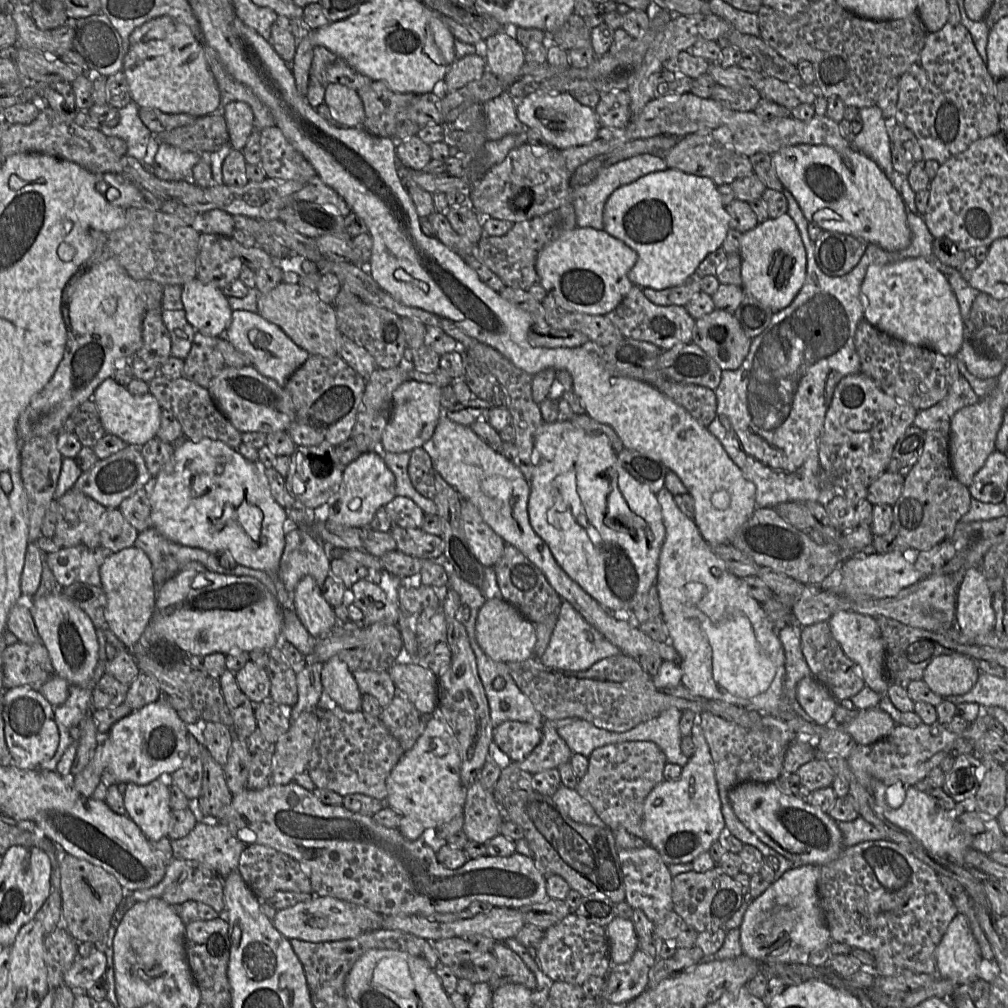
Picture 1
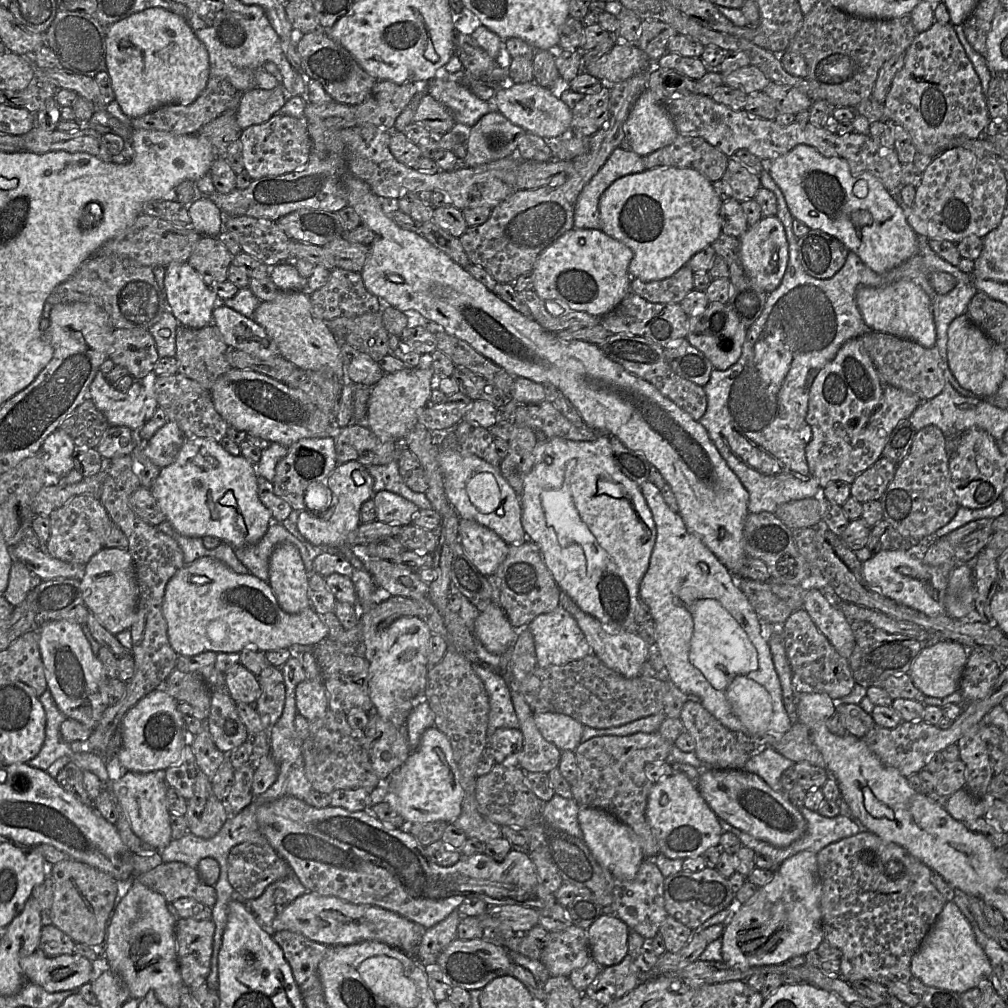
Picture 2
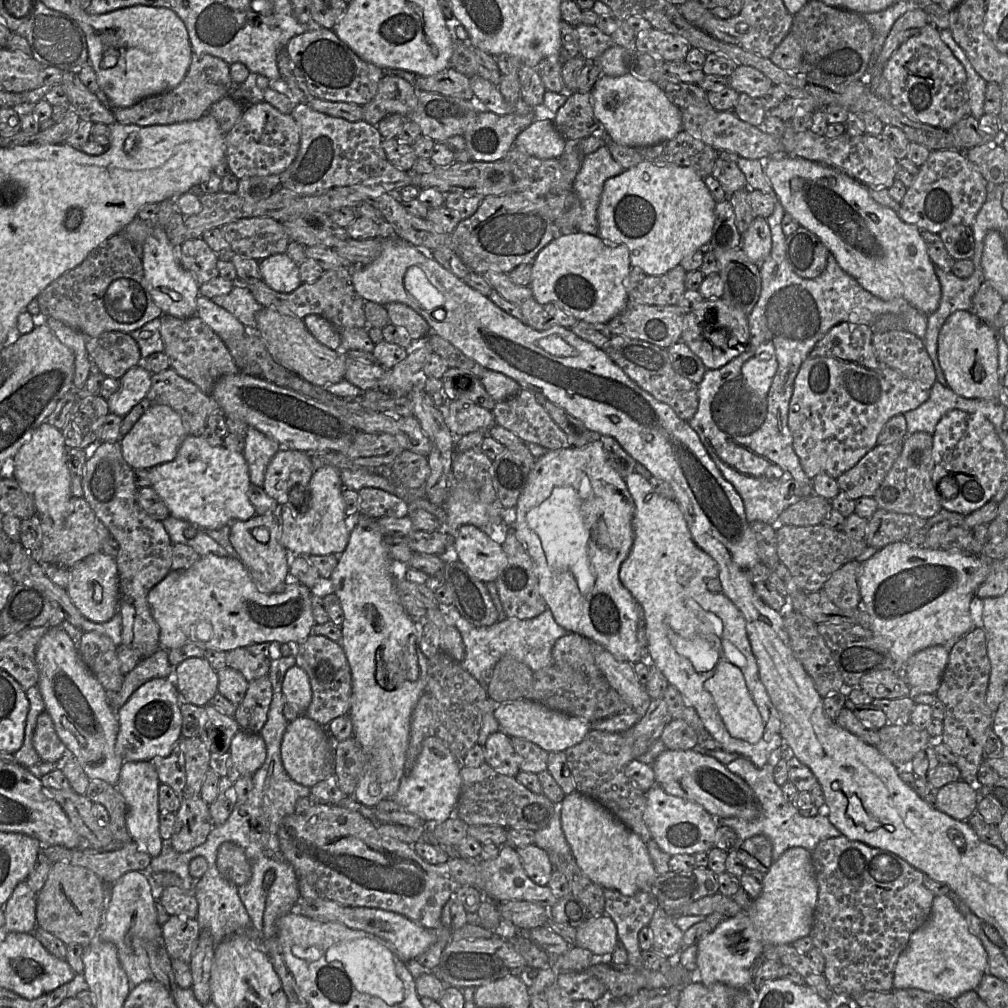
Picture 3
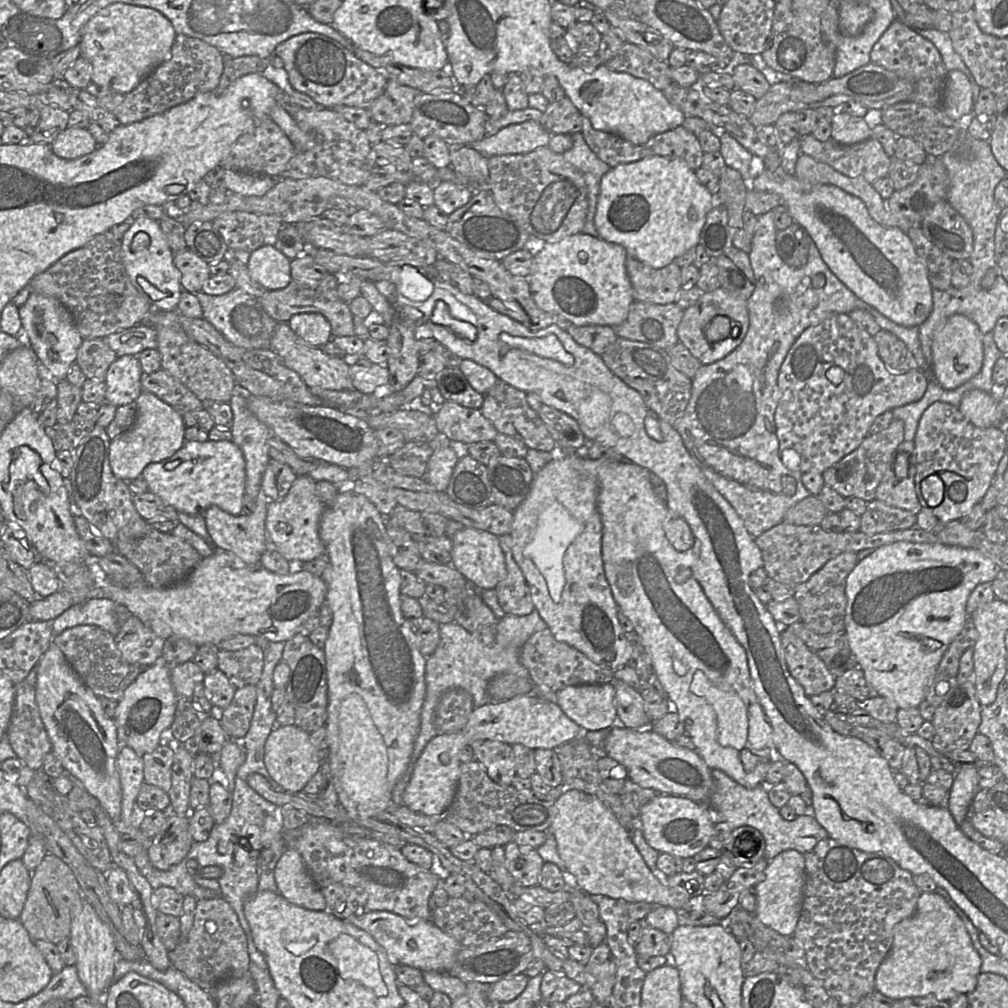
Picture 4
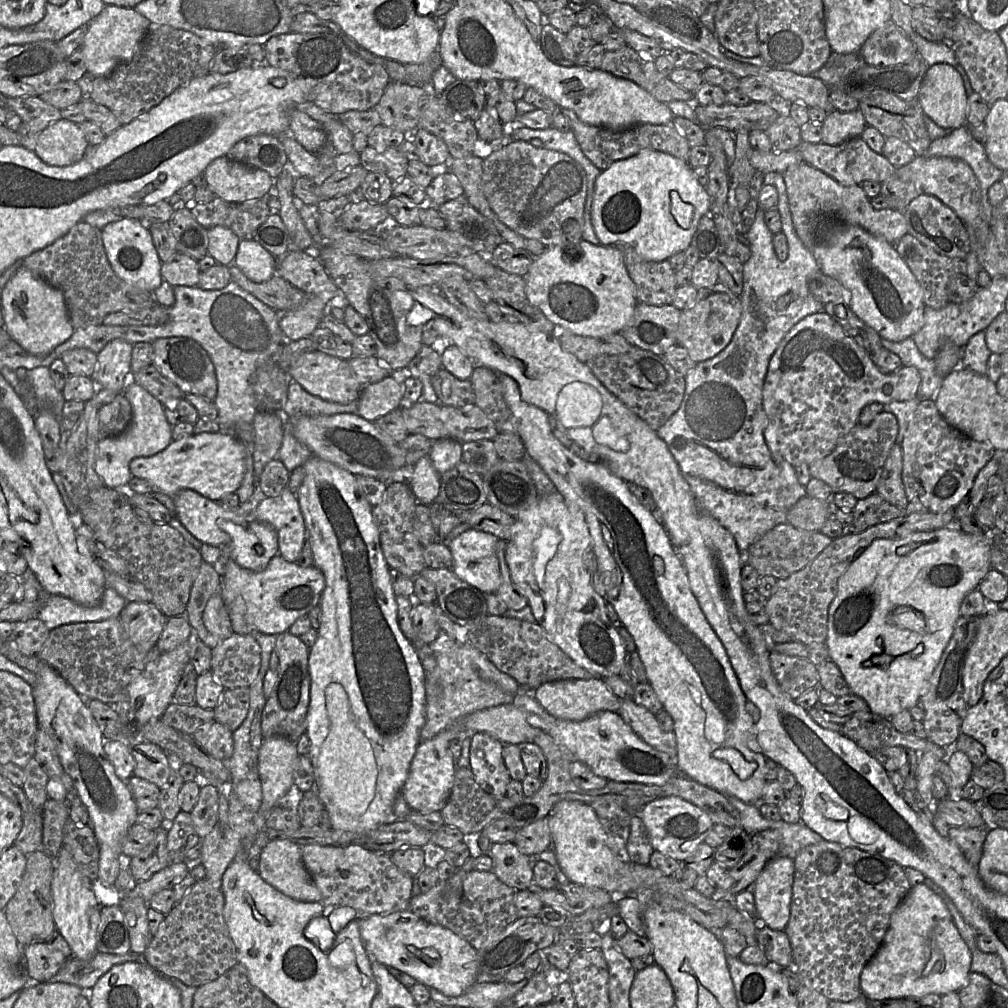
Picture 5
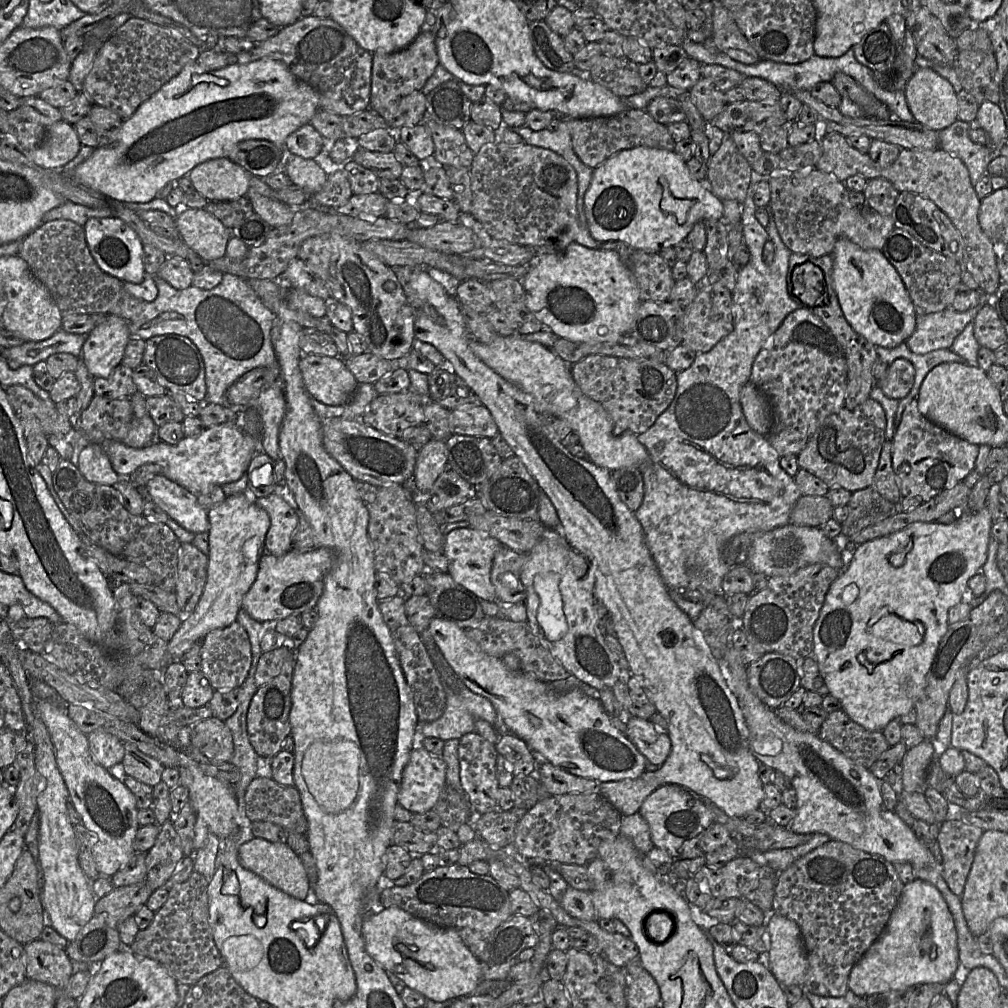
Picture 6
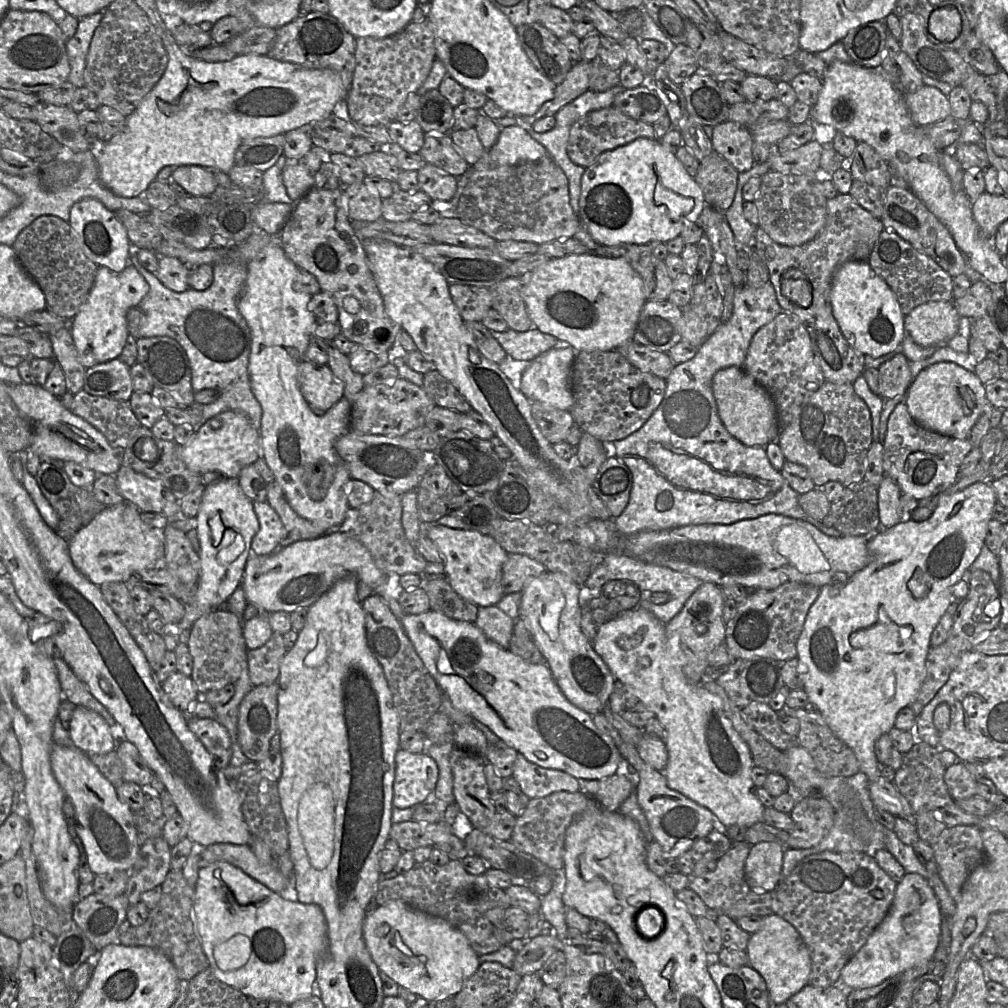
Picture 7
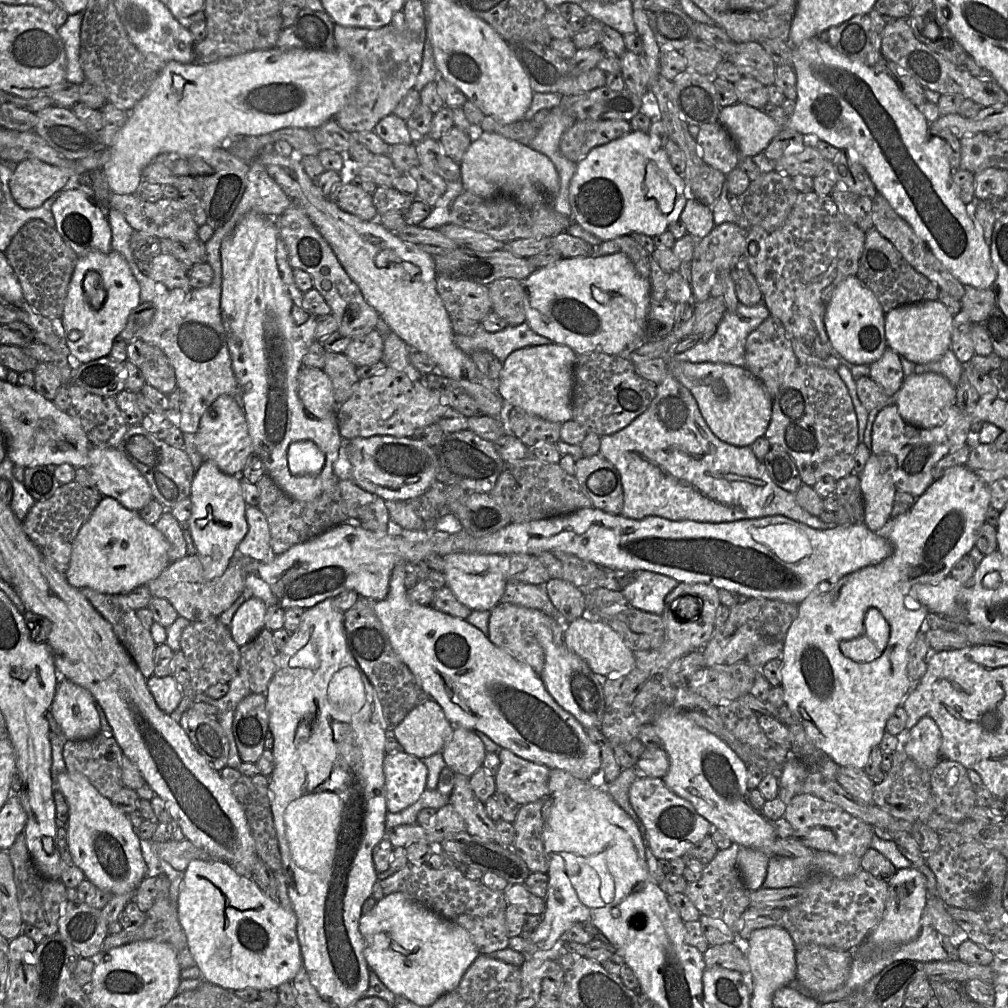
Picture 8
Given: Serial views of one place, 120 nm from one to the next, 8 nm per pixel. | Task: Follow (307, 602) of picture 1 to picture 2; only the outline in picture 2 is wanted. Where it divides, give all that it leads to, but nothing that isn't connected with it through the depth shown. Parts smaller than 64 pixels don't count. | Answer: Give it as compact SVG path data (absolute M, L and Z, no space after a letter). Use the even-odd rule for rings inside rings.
M282 543L274 549L269 559L268 584L283 610L296 614L312 607L308 596L310 576L294 544Z

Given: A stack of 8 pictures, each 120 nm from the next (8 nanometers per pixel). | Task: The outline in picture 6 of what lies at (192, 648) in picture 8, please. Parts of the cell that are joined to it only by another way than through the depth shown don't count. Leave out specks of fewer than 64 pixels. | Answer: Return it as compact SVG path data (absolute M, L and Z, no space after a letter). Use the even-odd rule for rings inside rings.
M236 620L223 628L209 631L200 641L201 669L214 690L241 687L252 662L251 643L246 630Z

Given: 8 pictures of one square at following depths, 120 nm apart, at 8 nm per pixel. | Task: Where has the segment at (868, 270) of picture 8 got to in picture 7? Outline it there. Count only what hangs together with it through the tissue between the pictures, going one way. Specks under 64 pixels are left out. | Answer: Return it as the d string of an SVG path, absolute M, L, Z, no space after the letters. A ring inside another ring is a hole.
M892 230L884 231L875 242L867 259L872 270L891 288L907 315L915 307L933 301L953 302L953 277L934 260L916 250L909 242Z

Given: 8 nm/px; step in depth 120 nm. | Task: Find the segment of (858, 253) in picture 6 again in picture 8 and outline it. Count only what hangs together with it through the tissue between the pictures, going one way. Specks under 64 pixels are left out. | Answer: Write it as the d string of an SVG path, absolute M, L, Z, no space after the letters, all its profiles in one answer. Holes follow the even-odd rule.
M856 275L845 278L834 288L824 325L834 349L843 360L842 364L871 364L883 355L888 348L885 314L873 292Z

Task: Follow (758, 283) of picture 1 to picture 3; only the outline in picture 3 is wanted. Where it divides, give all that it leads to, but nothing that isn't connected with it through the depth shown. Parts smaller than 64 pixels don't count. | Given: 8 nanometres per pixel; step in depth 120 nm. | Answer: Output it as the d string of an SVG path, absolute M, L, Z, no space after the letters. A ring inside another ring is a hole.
M755 217L748 230L742 236L741 248L747 257L759 265L772 248L771 230L767 219Z

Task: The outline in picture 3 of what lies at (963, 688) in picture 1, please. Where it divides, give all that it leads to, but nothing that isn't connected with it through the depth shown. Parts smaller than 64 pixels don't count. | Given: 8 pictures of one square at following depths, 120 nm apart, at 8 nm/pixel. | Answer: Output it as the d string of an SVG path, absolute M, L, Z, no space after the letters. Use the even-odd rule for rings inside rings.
M935 645L913 654L903 668L904 677L914 694L935 694L949 658L949 647Z

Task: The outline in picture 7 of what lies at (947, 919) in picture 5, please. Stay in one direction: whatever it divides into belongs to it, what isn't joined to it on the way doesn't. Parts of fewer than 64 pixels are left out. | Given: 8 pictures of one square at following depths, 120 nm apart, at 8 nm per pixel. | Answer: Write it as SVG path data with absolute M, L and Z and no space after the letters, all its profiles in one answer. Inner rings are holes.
M907 873L897 883L891 907L860 950L843 967L840 982L847 988L877 986L907 969L934 960L940 942L943 916L929 882L916 873Z

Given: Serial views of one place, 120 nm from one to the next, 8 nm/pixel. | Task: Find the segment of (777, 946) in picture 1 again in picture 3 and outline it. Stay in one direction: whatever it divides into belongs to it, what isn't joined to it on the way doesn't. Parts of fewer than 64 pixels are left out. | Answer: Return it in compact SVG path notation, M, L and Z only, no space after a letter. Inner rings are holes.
M802 847L786 850L764 874L761 894L747 910L724 919L697 944L693 977L703 984L723 983L752 990L750 968L766 946L790 945L809 936L818 900L818 884L812 865L812 852Z

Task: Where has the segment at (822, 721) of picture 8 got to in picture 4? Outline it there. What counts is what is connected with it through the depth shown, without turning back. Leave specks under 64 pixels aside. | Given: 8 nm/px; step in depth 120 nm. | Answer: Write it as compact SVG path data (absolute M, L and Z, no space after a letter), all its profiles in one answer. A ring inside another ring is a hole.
M897 541L874 549L874 551L859 561L846 579L845 593L847 606L845 613L844 634L852 653L855 655L867 682L878 692L878 696L894 702L899 709L918 707L924 700L929 686L935 676L937 667L949 645L962 631L968 618L966 612L967 600L974 588L986 582L992 582L1001 570L988 556L976 549L949 546L940 543L913 543Z

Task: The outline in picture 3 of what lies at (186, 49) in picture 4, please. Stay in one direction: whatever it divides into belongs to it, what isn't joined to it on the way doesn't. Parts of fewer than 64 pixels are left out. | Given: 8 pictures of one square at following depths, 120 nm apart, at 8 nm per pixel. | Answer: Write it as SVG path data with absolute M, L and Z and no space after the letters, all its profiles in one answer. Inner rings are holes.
M192 52L187 73L178 86L144 98L130 107L113 107L112 112L116 121L125 125L151 126L198 120L233 87L227 62L209 54Z

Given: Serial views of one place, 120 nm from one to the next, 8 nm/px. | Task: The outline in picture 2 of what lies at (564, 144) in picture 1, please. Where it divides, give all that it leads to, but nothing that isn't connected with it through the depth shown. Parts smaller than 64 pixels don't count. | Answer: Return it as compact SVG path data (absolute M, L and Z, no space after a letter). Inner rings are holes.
M535 82L503 83L488 101L493 101L495 112L501 113L527 132L542 139L555 139L569 134L572 121L572 110L556 96L556 92L557 89L543 88Z

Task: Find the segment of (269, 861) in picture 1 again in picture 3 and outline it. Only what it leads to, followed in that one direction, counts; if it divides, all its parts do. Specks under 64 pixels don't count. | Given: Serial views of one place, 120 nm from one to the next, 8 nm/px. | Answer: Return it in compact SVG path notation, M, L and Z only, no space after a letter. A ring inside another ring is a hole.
M224 842L220 846L217 866L222 877L236 887L246 884L251 878L251 864L244 849L234 842Z

